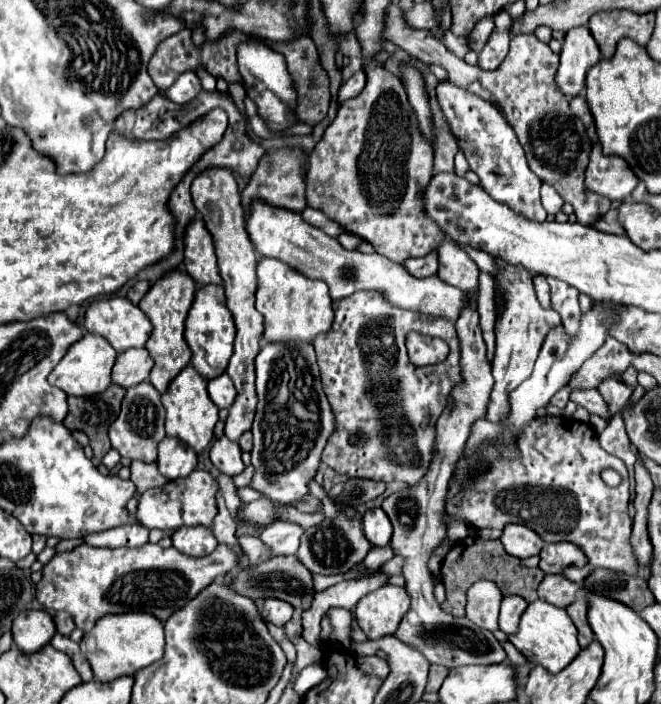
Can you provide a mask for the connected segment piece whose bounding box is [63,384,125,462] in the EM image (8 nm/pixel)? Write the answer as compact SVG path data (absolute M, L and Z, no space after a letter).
M111 384L105 394L75 398L69 396L69 414L63 420L63 426L69 430L81 430L89 436L89 444L93 448L93 458L99 462L105 452L111 448L107 428L109 422L117 418L121 400L125 396L125 388Z

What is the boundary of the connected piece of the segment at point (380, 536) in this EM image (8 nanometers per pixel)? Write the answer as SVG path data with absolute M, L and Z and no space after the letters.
M381 508L367 510L363 516L363 532L373 546L389 544L389 536L391 536L389 516L385 516L385 512Z

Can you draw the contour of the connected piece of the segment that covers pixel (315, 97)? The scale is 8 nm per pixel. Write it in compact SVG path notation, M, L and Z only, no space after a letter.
M301 36L293 44L277 44L277 42L269 42L269 44L275 50L279 50L281 54L285 54L287 68L289 68L293 80L295 80L295 88L301 88L299 104L297 104L299 120L305 122L305 124L311 124L311 126L319 124L327 116L327 108L329 108L329 102L331 102L331 90L329 90L329 76L327 76L325 68L321 66L317 46L313 44L313 40L309 36Z

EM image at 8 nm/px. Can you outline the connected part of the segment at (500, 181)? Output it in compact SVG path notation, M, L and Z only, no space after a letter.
M441 82L437 86L437 98L453 134L457 136L459 148L465 152L471 170L479 176L481 186L489 192L489 196L513 208L513 212L525 216L527 220L545 221L547 213L539 200L541 180L527 166L525 152L503 114L493 104L487 104L479 96L465 92L463 88L457 88L449 82Z

